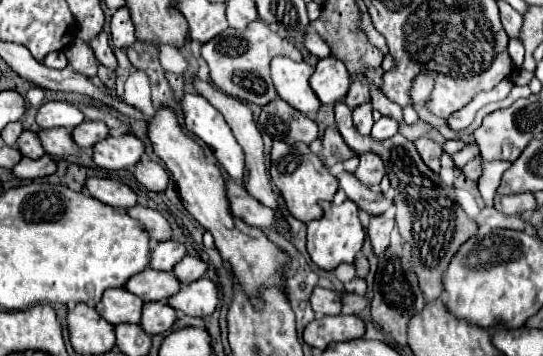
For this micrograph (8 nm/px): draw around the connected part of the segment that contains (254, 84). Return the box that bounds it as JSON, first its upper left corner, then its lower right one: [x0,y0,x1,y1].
[200,20,302,106]

